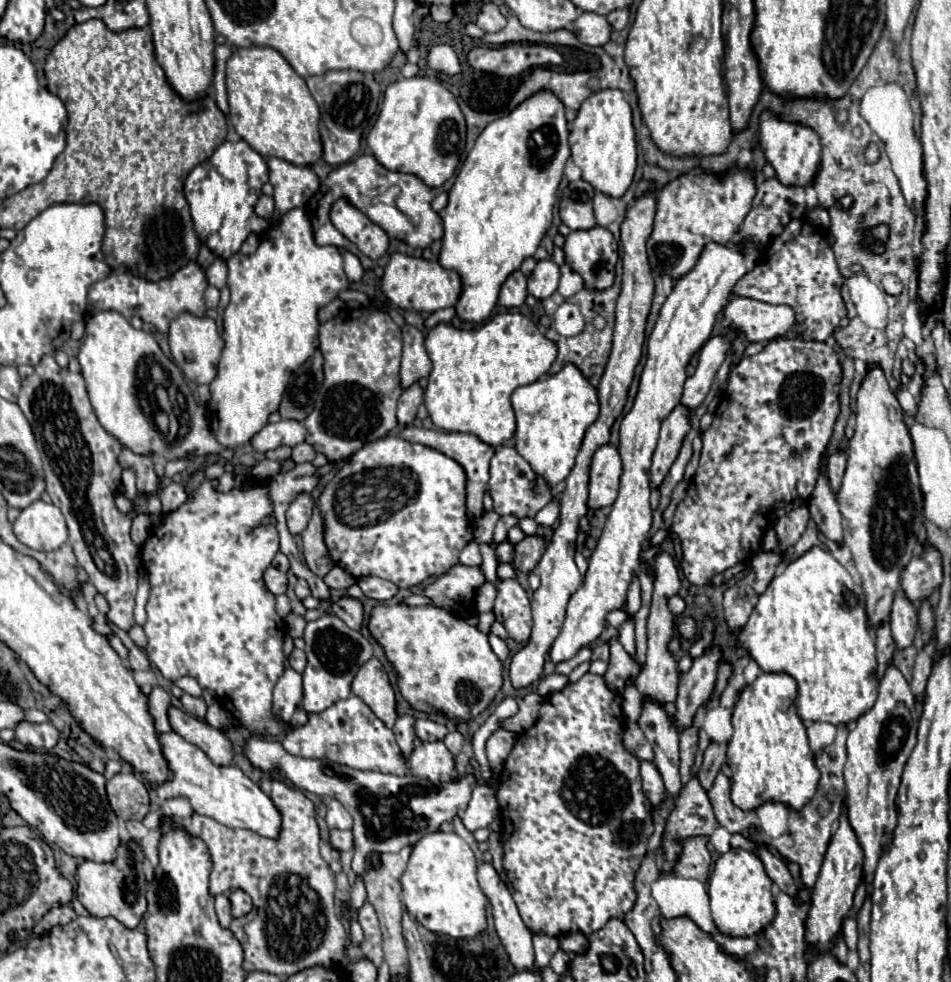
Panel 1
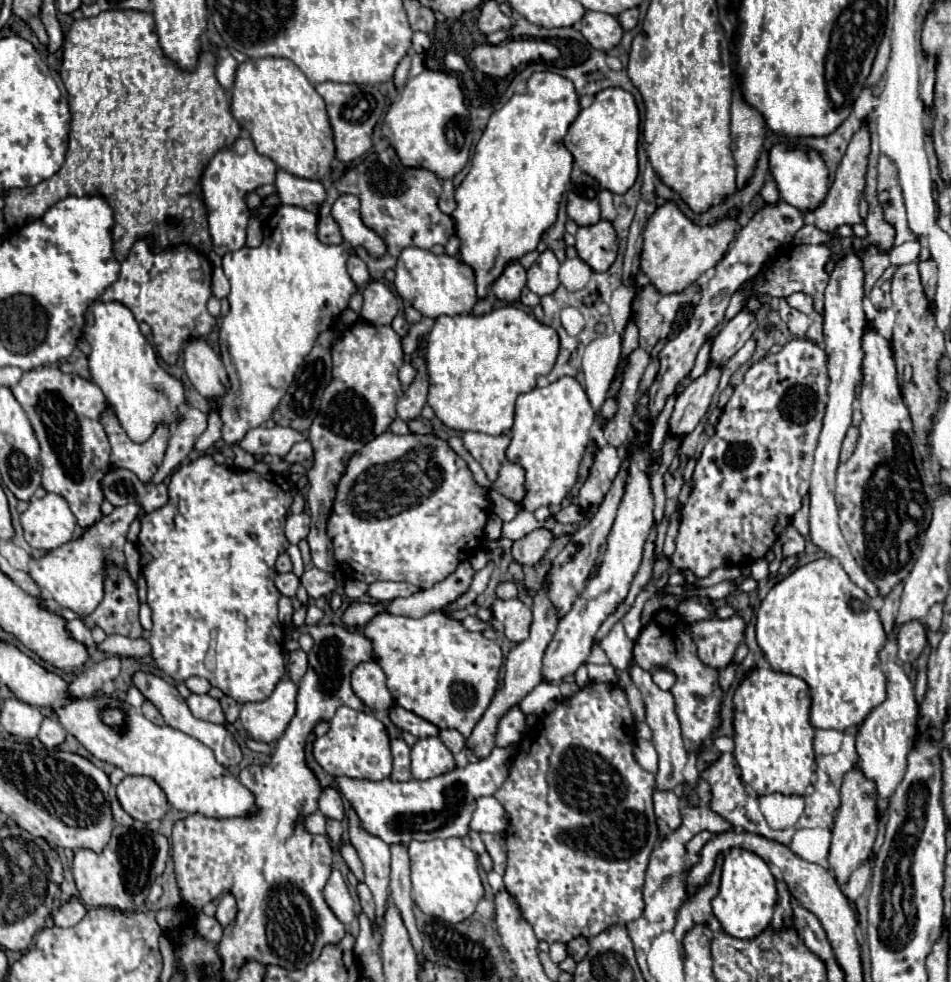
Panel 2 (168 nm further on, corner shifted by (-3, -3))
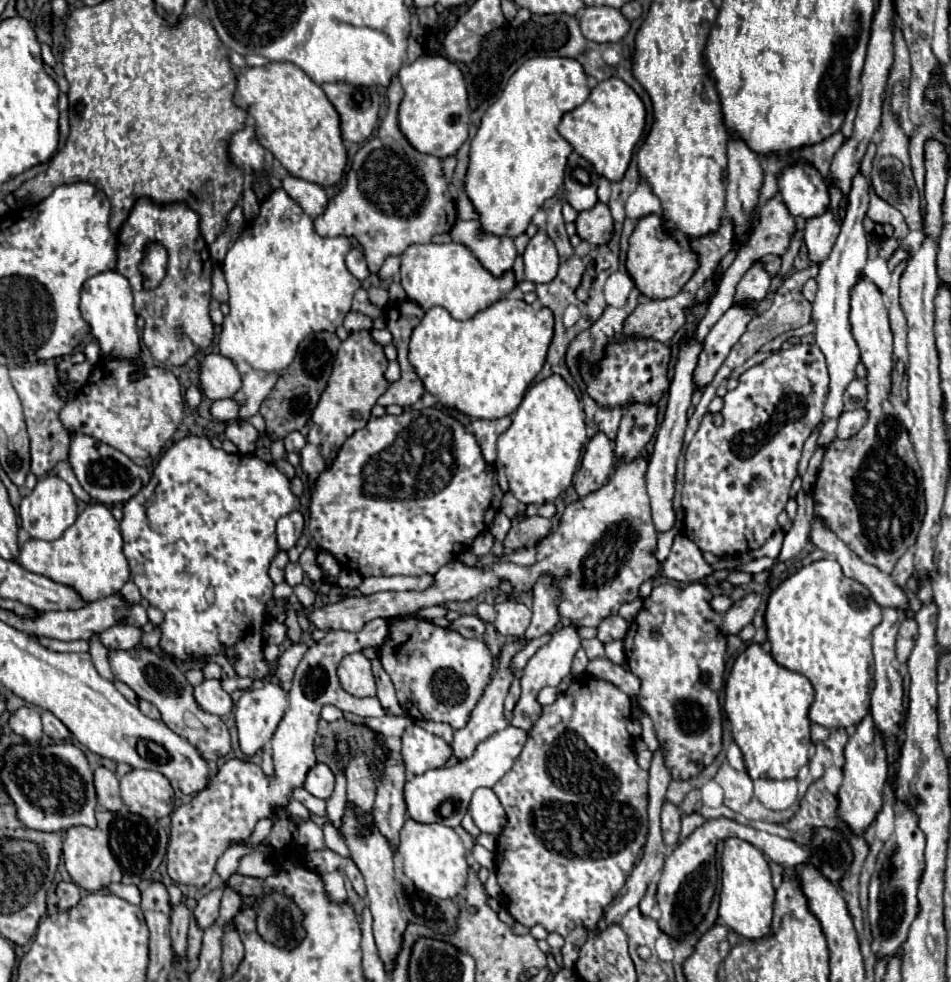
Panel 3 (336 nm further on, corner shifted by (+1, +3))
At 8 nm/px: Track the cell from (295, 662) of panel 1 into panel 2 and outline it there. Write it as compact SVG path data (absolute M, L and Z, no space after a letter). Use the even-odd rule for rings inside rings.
M298 649L298 651L292 651L292 653L290 653L290 661L288 661L290 679L292 679L294 683L298 683L298 681L304 677L306 669L308 669L308 657L306 657L306 653L300 651L300 649Z

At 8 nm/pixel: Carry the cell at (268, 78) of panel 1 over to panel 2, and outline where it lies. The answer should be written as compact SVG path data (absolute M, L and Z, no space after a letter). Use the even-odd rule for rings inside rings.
M260 57L240 63L230 109L238 125L250 133L256 151L270 157L280 169L316 181L330 173L334 137L324 99L292 61L282 57Z

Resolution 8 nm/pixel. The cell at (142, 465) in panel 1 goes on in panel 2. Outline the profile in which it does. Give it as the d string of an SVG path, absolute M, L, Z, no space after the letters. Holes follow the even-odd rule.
M110 409L104 411L102 423L106 427L106 433L108 433L108 439L112 445L112 455L110 455L112 467L128 469L142 483L148 483L164 459L168 425L160 425L146 443L138 445L128 439L128 435L124 433L124 429L120 427L118 419L112 415Z

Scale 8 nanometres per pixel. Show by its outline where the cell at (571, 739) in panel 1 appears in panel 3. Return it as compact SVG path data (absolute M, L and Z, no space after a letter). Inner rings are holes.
M578 677L572 681L572 685L564 693L560 693L556 697L556 701L552 705L542 707L542 715L530 729L528 743L524 745L520 757L514 761L512 769L492 787L492 791L498 795L500 803L506 809L506 815L508 815L508 823L496 839L498 885L502 887L506 909L524 927L532 927L532 925L540 923L546 931L556 931L562 937L566 937L574 927L586 927L588 931L596 929L596 923L600 921L604 907L624 887L638 855L642 853L642 847L644 847L646 835L648 835L648 813L646 813L646 809L648 809L648 771L640 769L636 763L636 755L632 749L634 747L632 737L626 729L628 719L630 719L630 697L622 689L618 689L614 683L604 681L604 679Z

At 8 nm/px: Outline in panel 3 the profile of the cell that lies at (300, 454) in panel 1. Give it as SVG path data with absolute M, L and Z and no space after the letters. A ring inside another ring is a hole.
M292 431L290 435L286 435L284 445L286 445L286 451L288 451L288 453L290 453L290 451L300 453L300 449L306 445L306 439L304 439L304 435L302 435L300 431Z

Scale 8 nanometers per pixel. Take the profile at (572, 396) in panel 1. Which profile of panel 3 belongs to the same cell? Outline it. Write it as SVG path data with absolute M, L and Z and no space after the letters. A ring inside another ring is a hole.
M552 375L552 377L532 385L532 389L524 395L520 407L514 413L512 425L498 437L498 459L496 461L500 465L504 465L510 493L518 501L522 501L526 505L528 503L542 505L542 503L554 501L560 493L564 493L570 487L572 477L580 463L584 443L586 443L586 423L584 423L584 413L580 411L578 397L560 375Z

